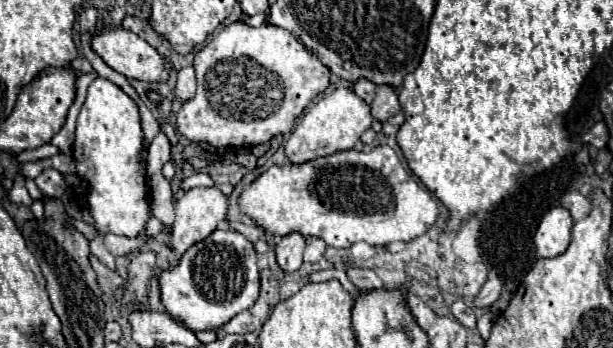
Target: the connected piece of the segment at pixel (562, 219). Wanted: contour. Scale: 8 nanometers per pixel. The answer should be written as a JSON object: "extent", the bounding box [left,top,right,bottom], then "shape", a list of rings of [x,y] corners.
{"extent":[534,207,574,259],"shape":[[[552,207],[542,217],[538,231],[534,235],[534,245],[538,257],[550,259],[562,255],[570,245],[570,229],[574,221],[564,207]]]}

